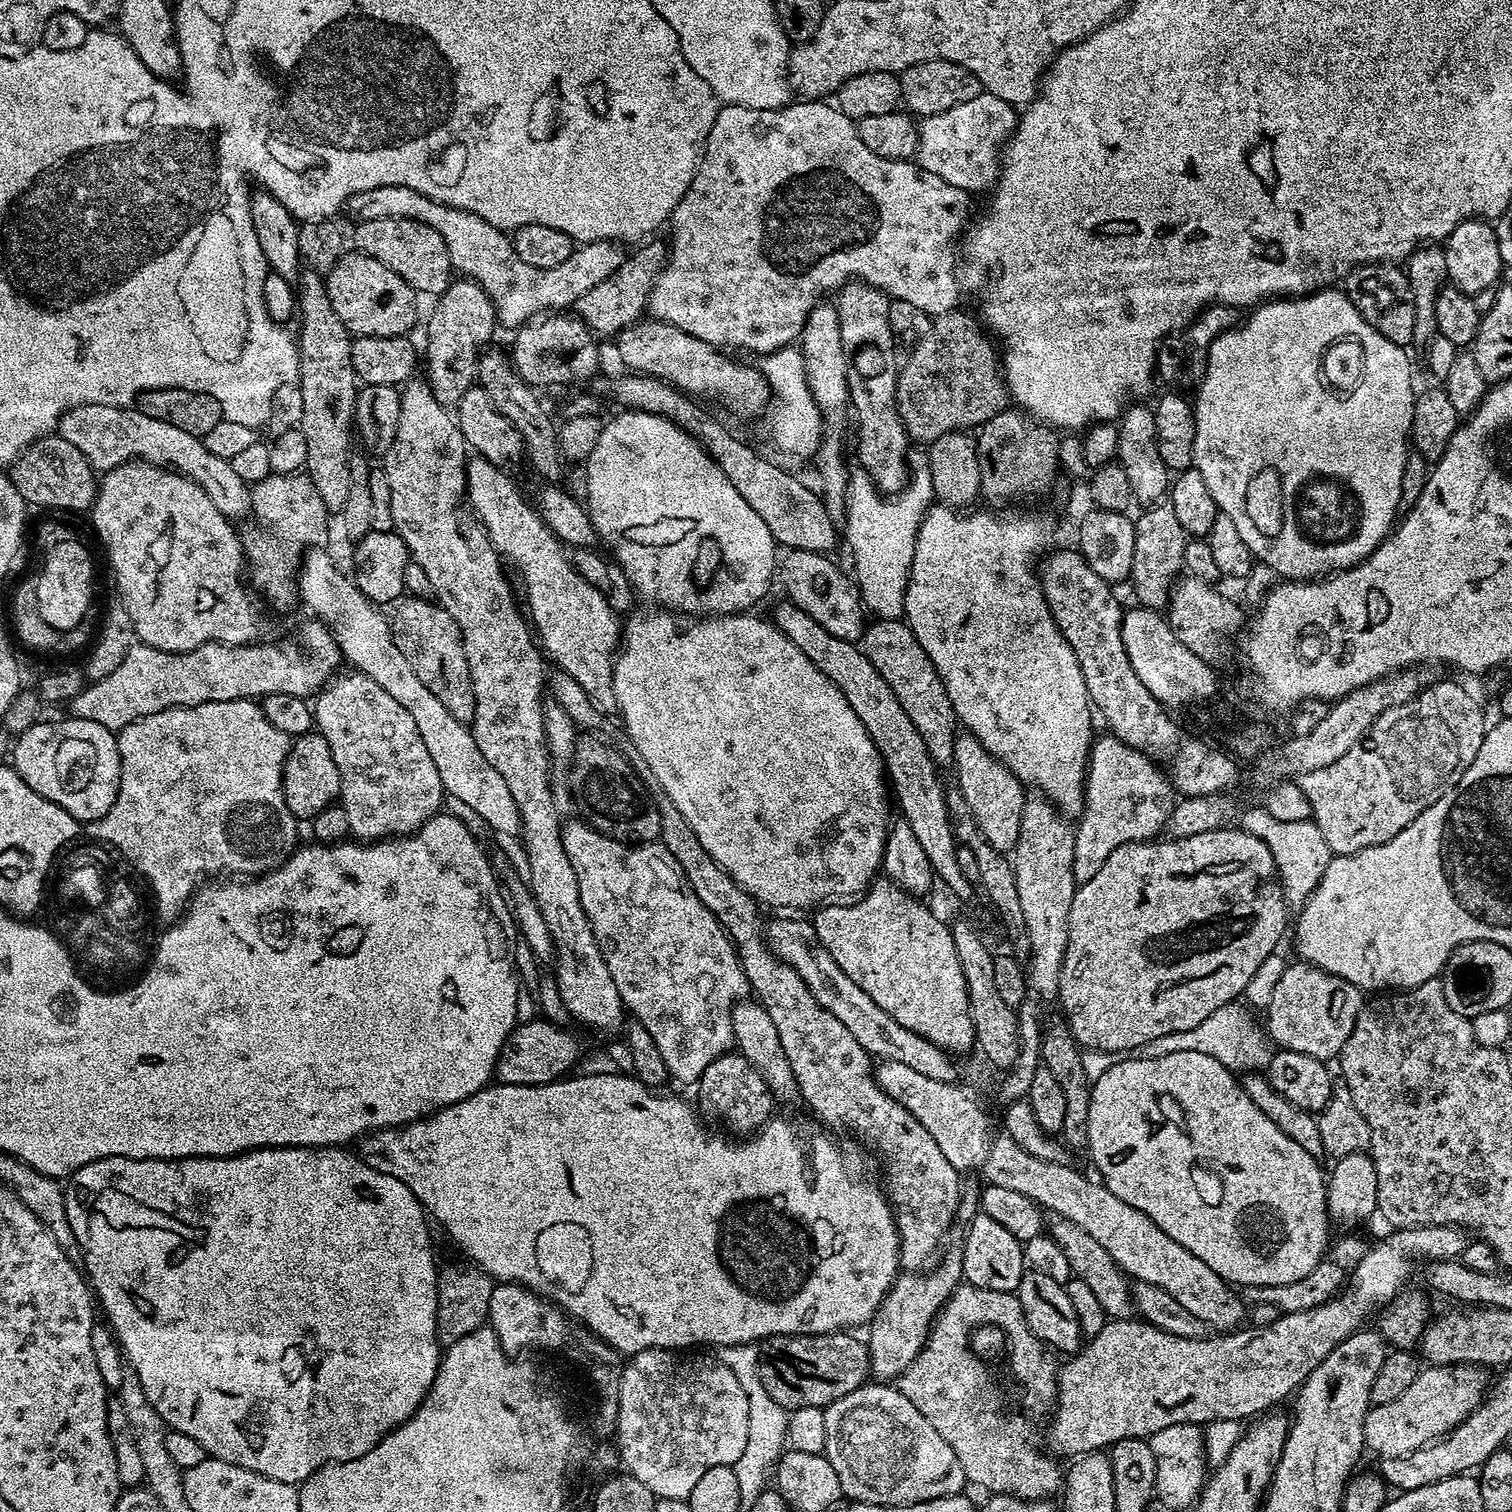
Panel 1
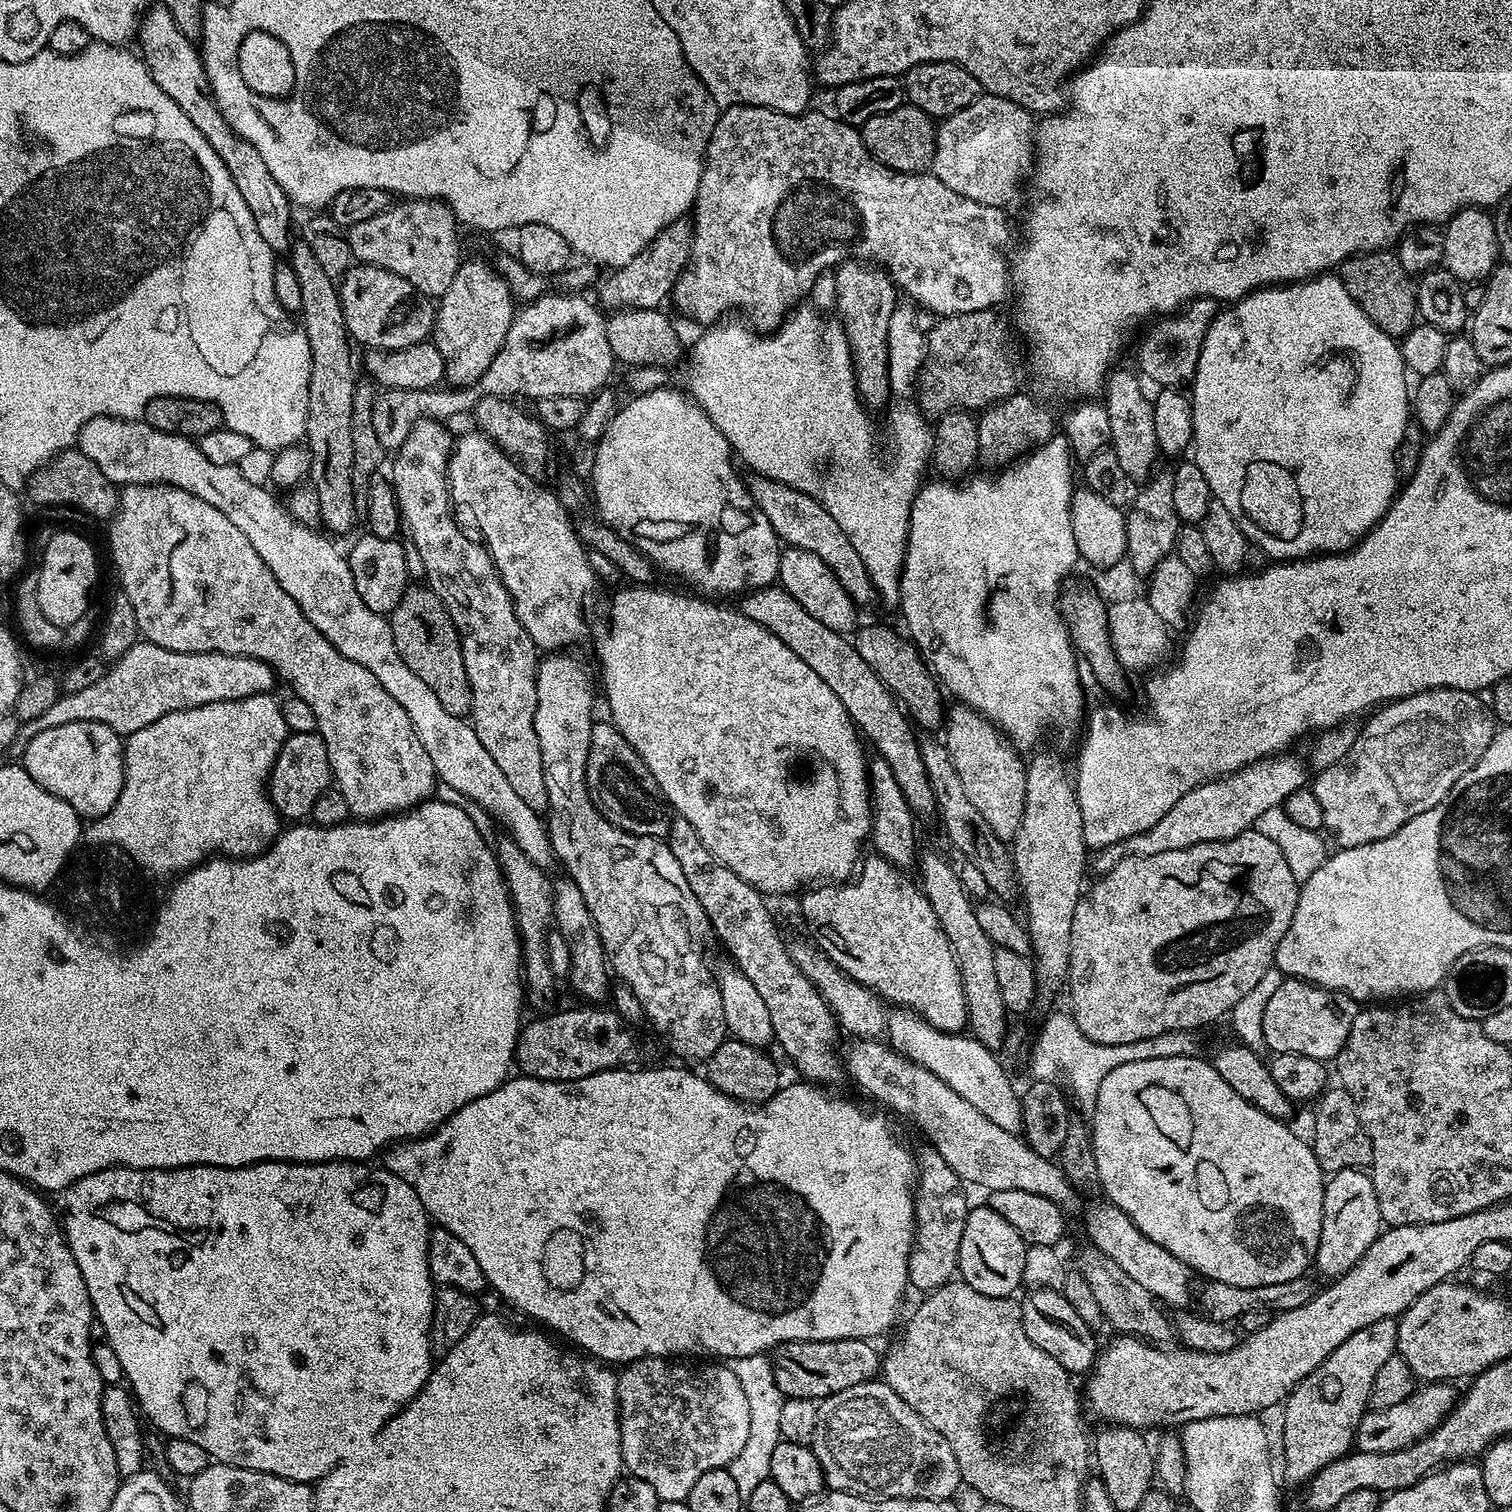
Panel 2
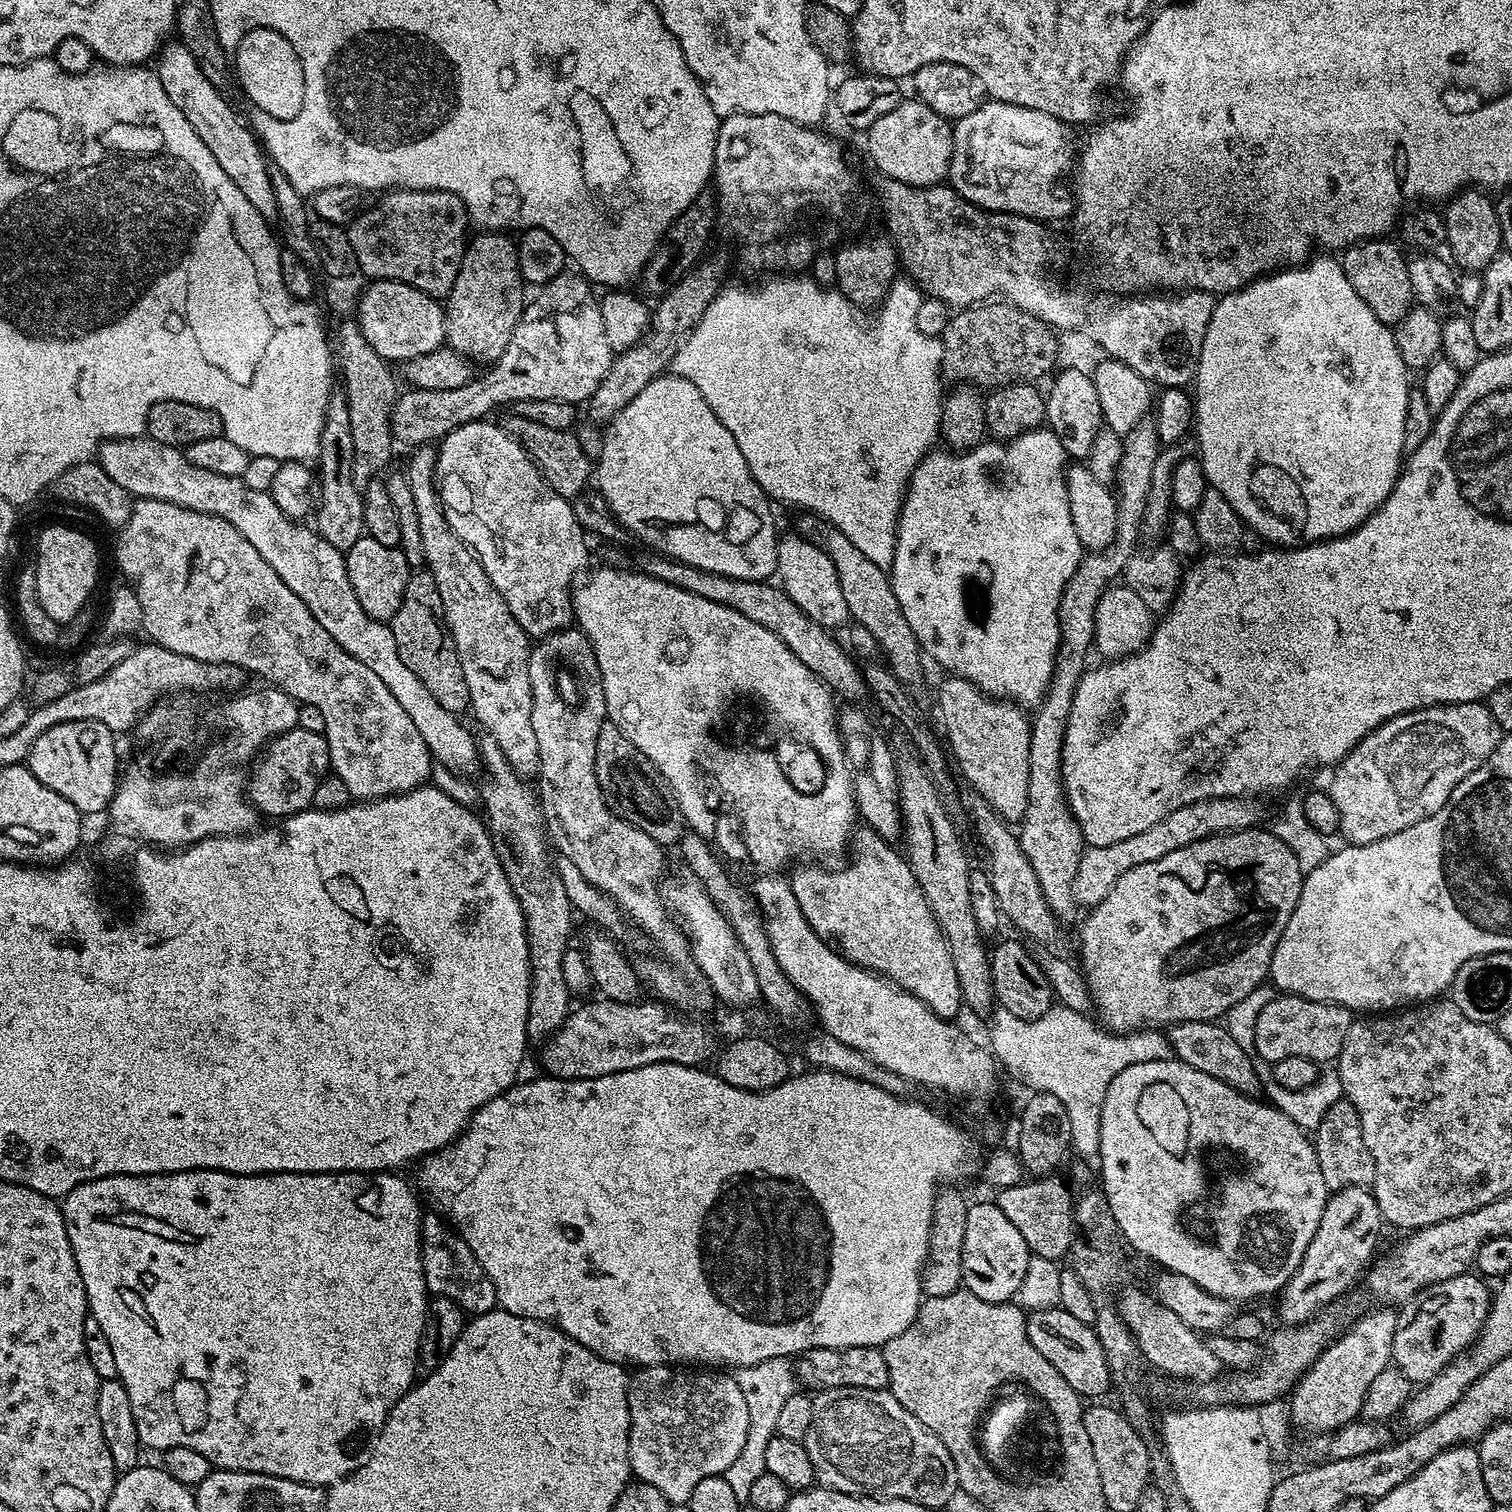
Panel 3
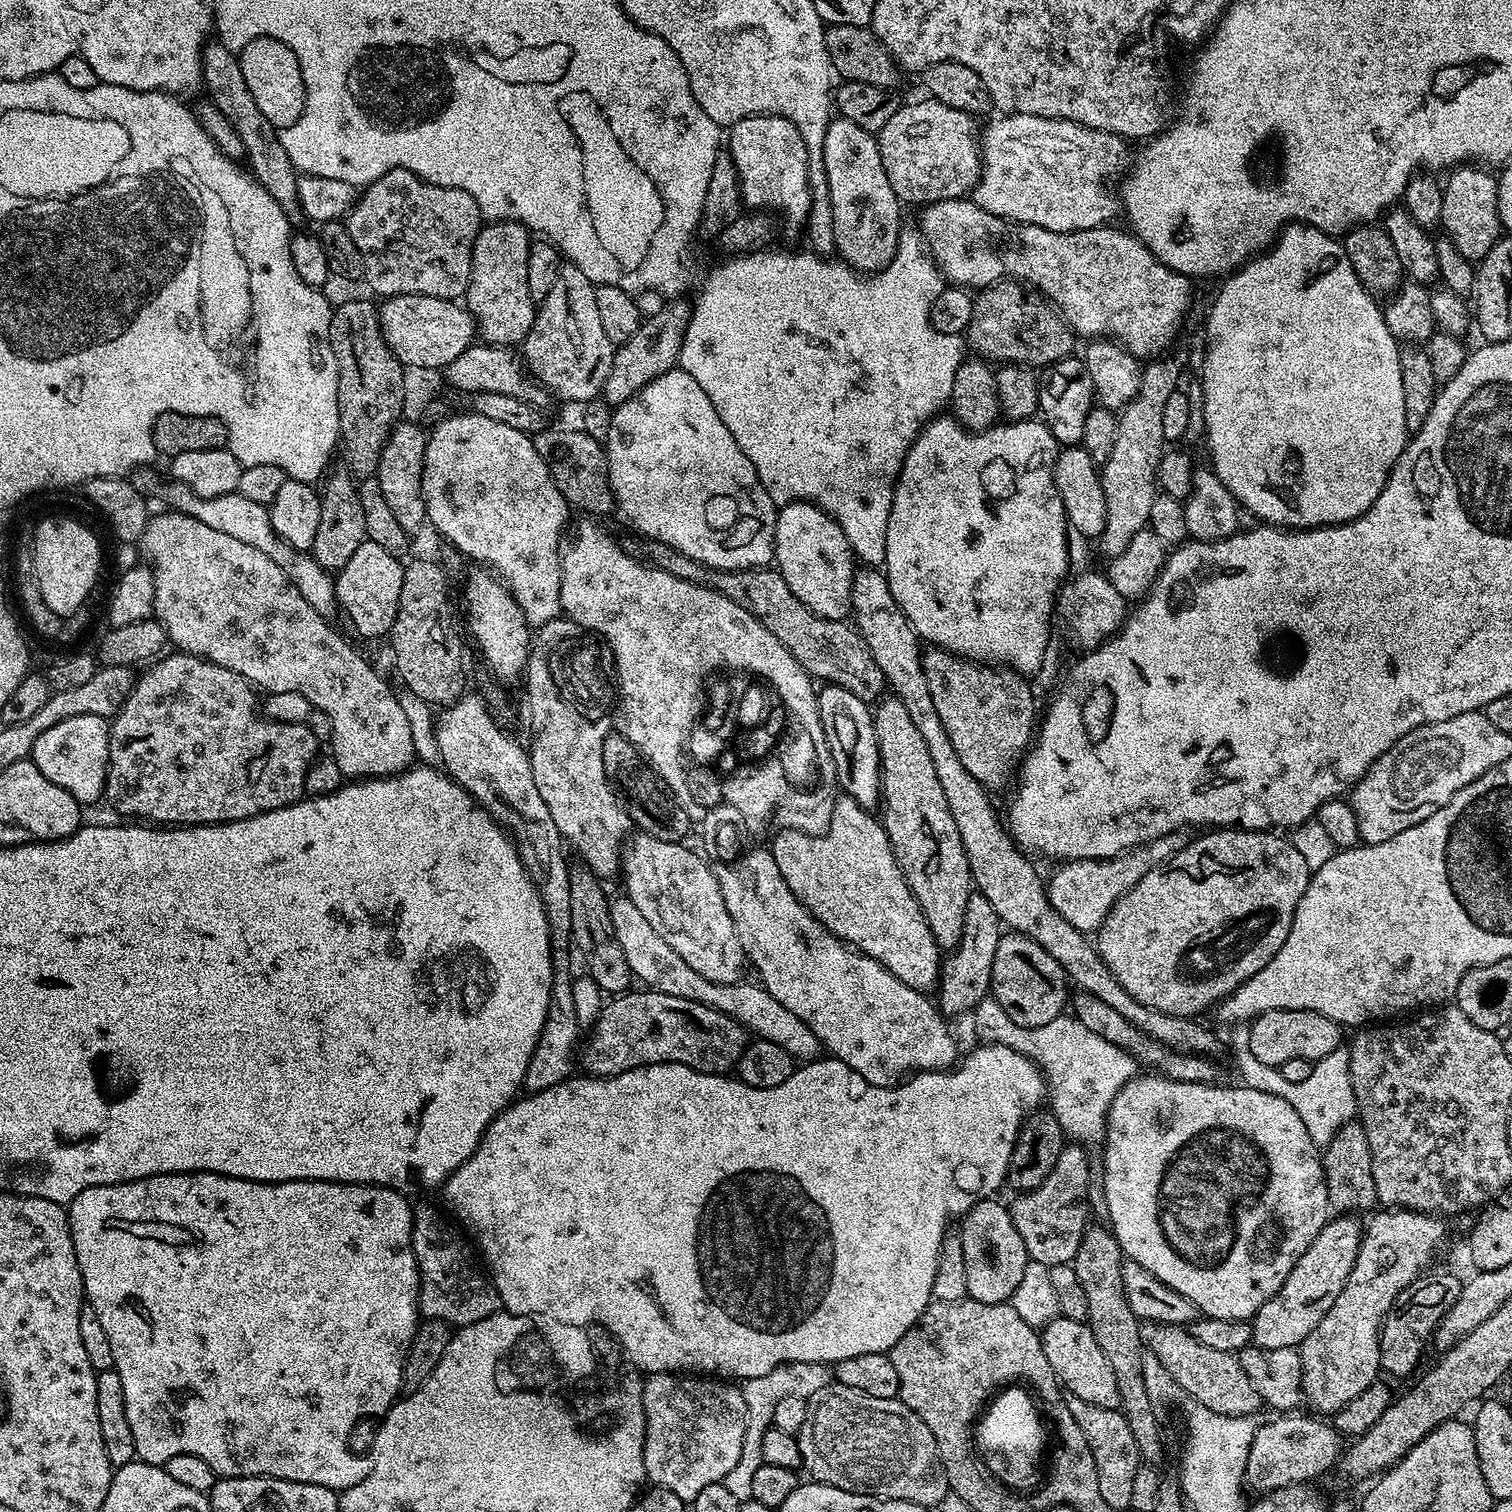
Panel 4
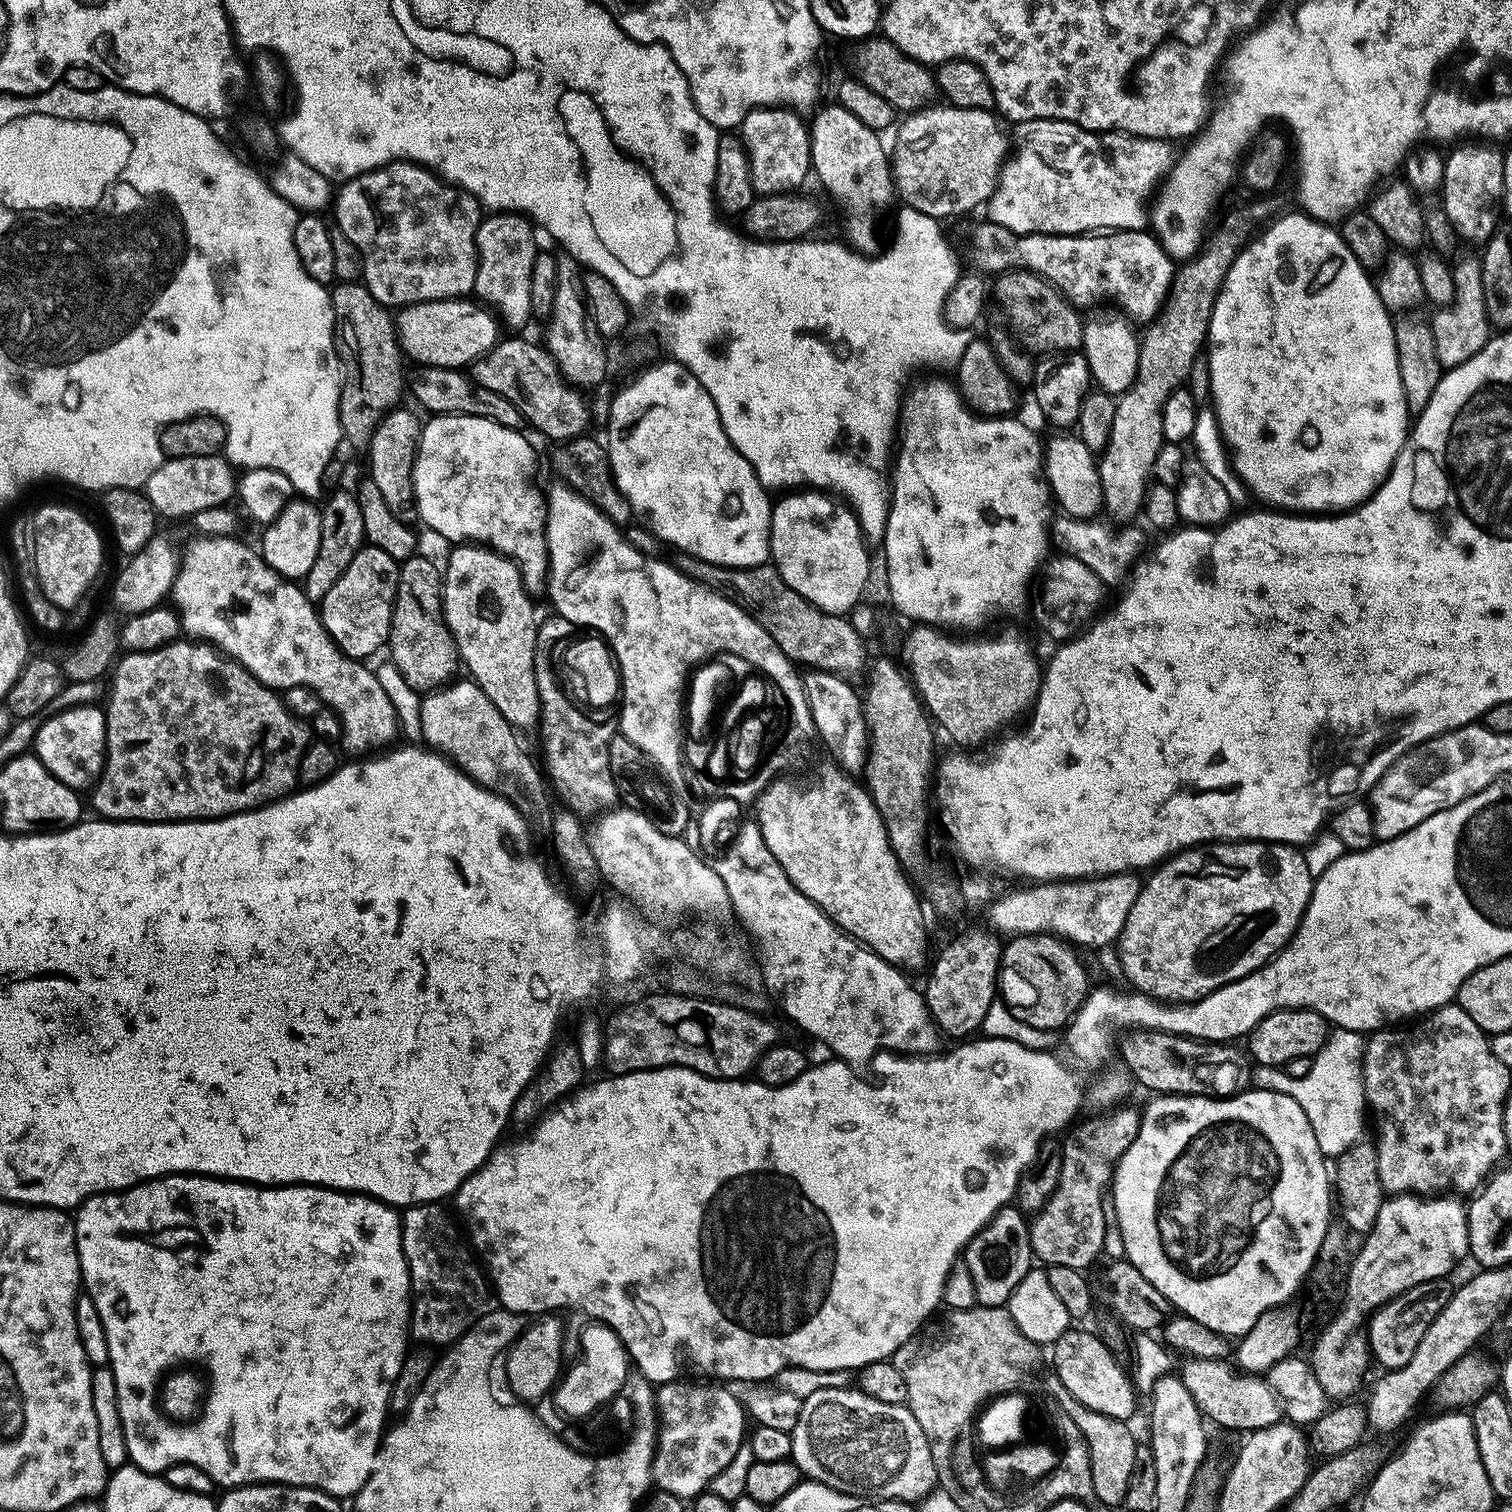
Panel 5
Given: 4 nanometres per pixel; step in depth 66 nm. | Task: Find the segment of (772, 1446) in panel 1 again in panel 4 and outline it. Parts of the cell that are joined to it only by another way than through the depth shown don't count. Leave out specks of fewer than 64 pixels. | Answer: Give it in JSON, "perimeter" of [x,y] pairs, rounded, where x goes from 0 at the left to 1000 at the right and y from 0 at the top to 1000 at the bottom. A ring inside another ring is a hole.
{"perimeter":[[[525,901],[524,902],[516,902],[509,909],[504,909],[501,911],[496,911],[491,913],[489,921],[492,925],[492,950],[491,951],[491,962],[488,962],[488,967],[483,971],[483,975],[480,975],[478,981],[485,991],[489,993],[497,991],[496,985],[499,978],[499,974],[501,970],[506,967],[504,964],[504,948],[511,944],[512,938],[512,930],[517,927],[517,925],[522,925],[530,922],[536,922],[548,915],[549,907],[546,903],[534,902],[533,901]]]}

